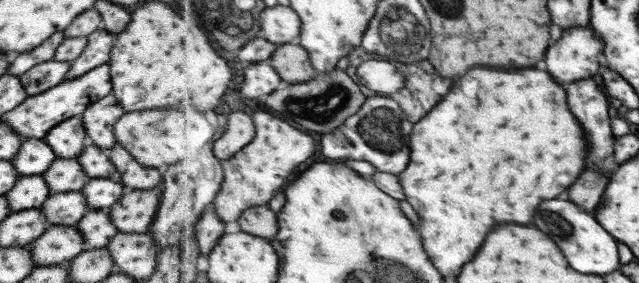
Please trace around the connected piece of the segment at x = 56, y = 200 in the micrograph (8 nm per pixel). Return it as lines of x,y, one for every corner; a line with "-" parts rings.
80,191
54,193
40,206
41,214
52,225
75,225
90,208
86,206
86,199

